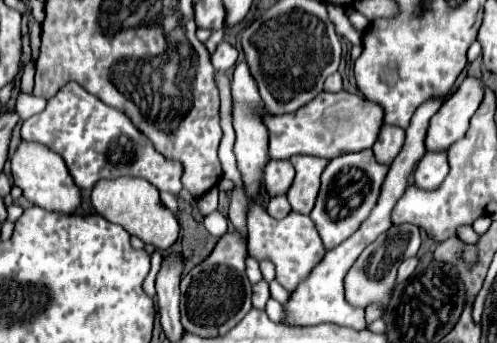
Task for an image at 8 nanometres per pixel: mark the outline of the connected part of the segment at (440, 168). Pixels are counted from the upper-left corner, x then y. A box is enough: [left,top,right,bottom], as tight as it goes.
[414,151,448,189]

